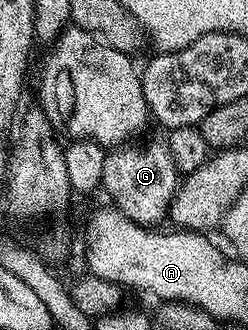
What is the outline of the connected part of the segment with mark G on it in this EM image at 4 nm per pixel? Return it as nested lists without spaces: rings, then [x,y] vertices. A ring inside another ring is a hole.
[[[167,141],[148,142],[145,146],[125,144],[108,150],[106,164],[102,167],[100,185],[103,193],[112,197],[116,209],[136,221],[138,225],[156,228],[169,217],[172,198],[178,189],[178,171]]]

